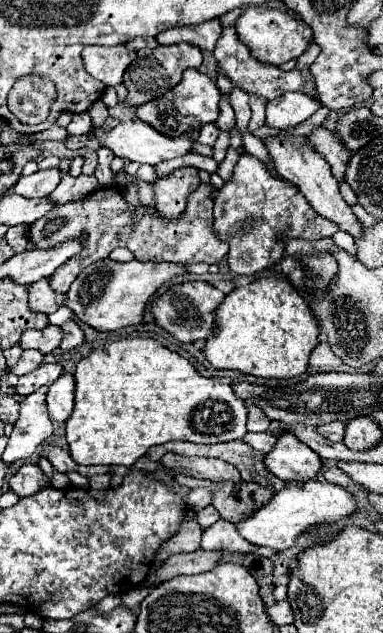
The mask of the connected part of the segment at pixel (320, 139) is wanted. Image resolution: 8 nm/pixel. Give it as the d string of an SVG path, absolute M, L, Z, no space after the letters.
M317 127L307 135L307 143L315 153L323 155L333 171L333 177L337 181L345 181L345 169L349 165L349 159L353 157L353 151L345 149L341 137L325 127Z

